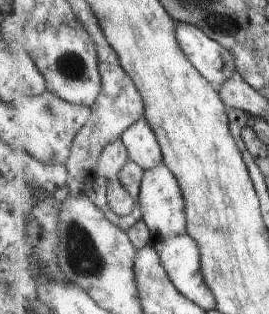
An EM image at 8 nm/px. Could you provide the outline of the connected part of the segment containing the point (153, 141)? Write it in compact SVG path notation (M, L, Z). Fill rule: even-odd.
M148 119L137 121L123 135L131 153L131 159L146 169L162 165L165 159L159 135Z

